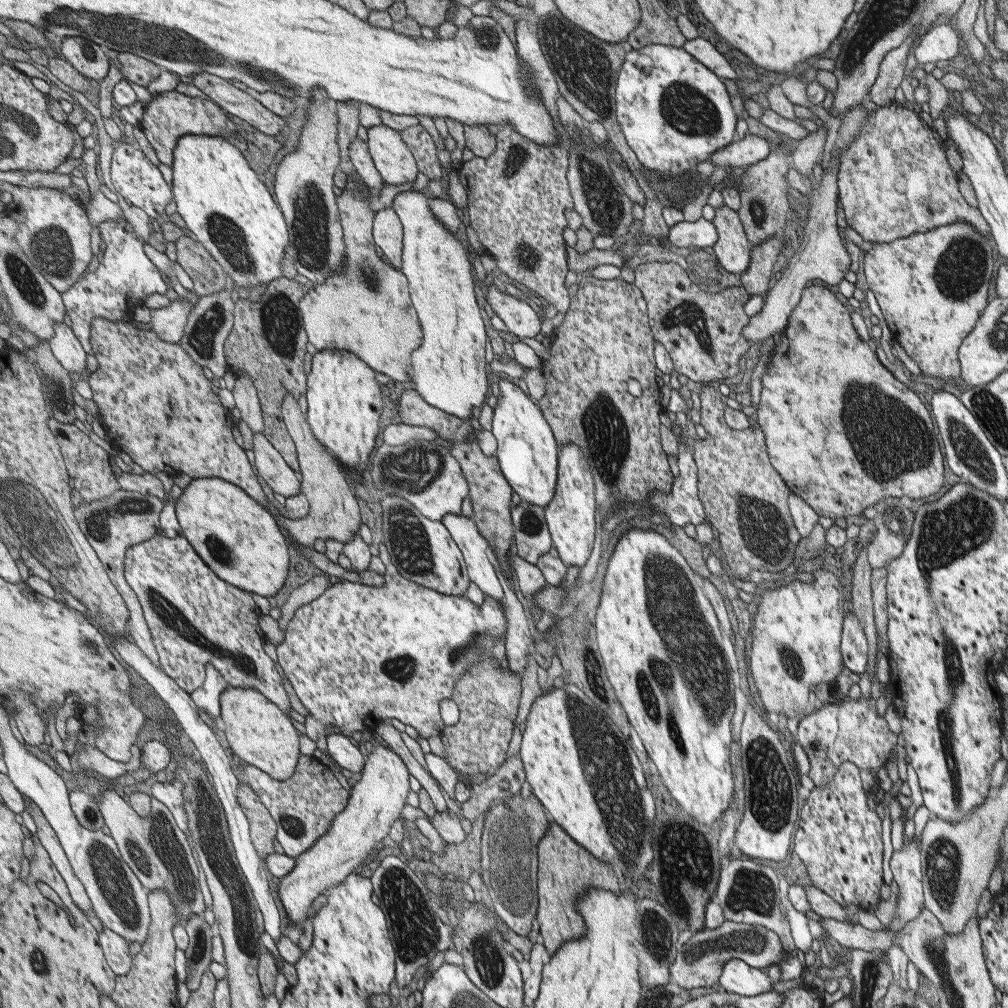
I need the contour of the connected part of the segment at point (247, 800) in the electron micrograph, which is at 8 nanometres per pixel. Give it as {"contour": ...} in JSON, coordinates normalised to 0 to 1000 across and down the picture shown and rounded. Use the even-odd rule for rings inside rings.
{"contour":[[[238,776],[236,791],[249,816],[251,835],[258,850],[263,853],[268,847],[273,846],[271,837],[276,831],[276,815],[261,798],[259,791],[246,778]]]}

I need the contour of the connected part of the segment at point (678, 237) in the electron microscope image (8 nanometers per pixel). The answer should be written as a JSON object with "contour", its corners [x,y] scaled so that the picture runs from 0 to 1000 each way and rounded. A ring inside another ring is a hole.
{"contour":[[[697,215],[683,220],[676,219],[663,226],[661,238],[666,244],[674,247],[688,244],[690,246],[707,245],[711,239],[712,231],[707,219]]]}

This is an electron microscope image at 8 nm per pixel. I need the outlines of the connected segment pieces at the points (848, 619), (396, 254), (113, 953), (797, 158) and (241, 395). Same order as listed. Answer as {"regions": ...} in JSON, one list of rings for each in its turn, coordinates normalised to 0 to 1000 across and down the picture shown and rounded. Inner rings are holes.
{"regions":[[[[840,607],[836,613],[834,635],[832,640],[836,661],[854,669],[860,659],[860,635],[852,615]]],[[[389,206],[377,207],[371,212],[369,235],[380,254],[392,266],[398,266],[399,224]]],[[[108,920],[99,924],[100,938],[105,944],[108,958],[117,968],[126,967],[132,961],[132,948],[128,942],[128,934]]],[[[815,125],[791,141],[791,146],[785,152],[785,159],[786,165],[793,173],[801,176],[805,169],[813,163],[819,135],[820,127]]],[[[243,371],[241,375],[237,375],[233,389],[233,397],[235,397],[235,405],[239,407],[239,415],[243,419],[247,419],[247,423],[253,429],[261,429],[261,407],[259,407],[259,397],[257,397],[257,389],[249,377],[247,371]]]]}

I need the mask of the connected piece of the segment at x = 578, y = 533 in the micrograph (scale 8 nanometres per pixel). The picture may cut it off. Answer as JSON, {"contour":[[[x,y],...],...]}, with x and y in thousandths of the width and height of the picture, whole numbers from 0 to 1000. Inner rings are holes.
{"contour":[[[559,441],[554,452],[549,494],[541,502],[539,512],[549,544],[563,563],[578,562],[590,540],[590,534],[594,534],[594,516],[598,517],[598,508],[594,508],[594,488],[590,488],[590,476],[587,472],[590,472],[590,465],[582,457],[582,450],[576,450],[572,441]]]}

